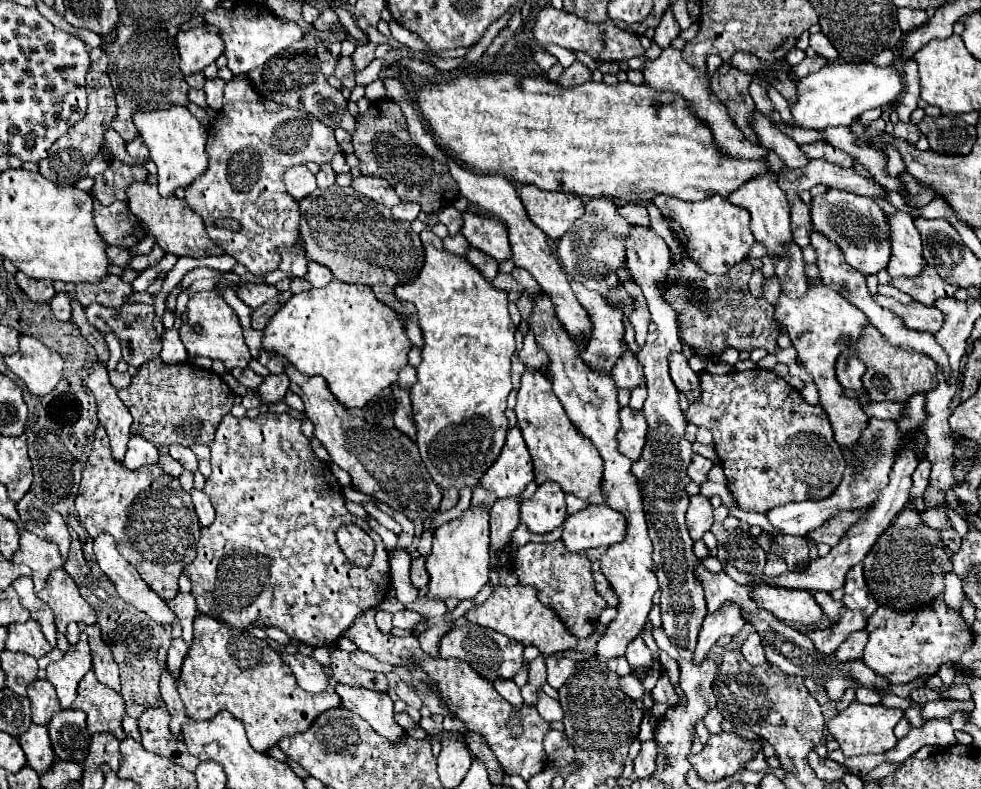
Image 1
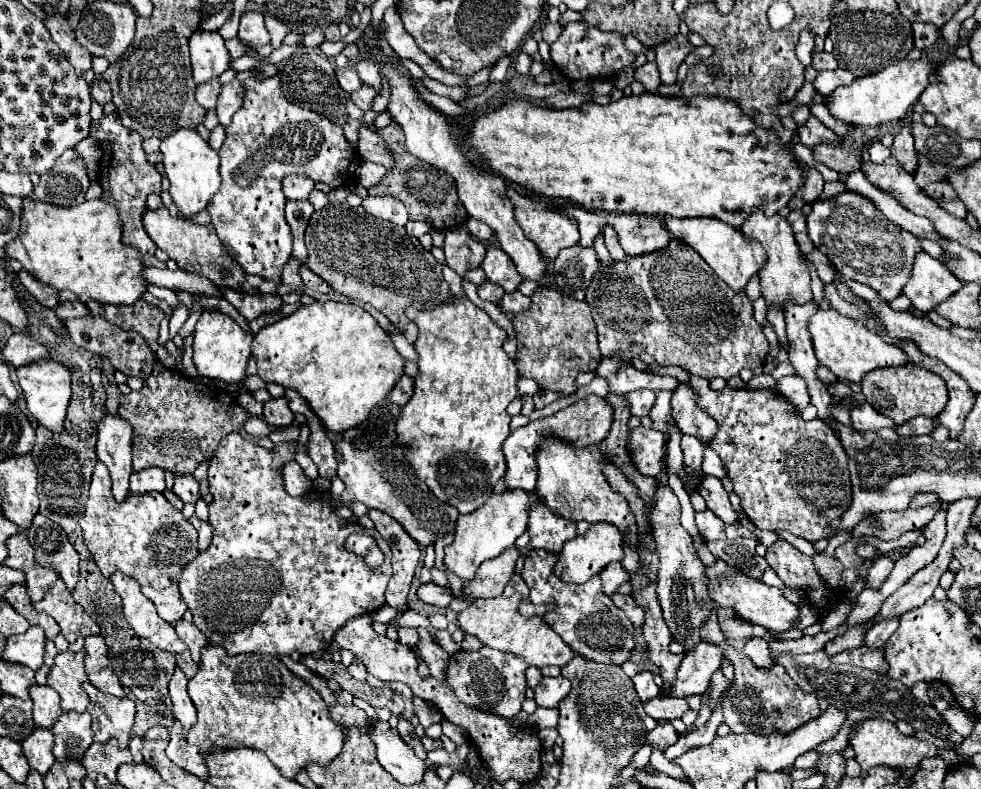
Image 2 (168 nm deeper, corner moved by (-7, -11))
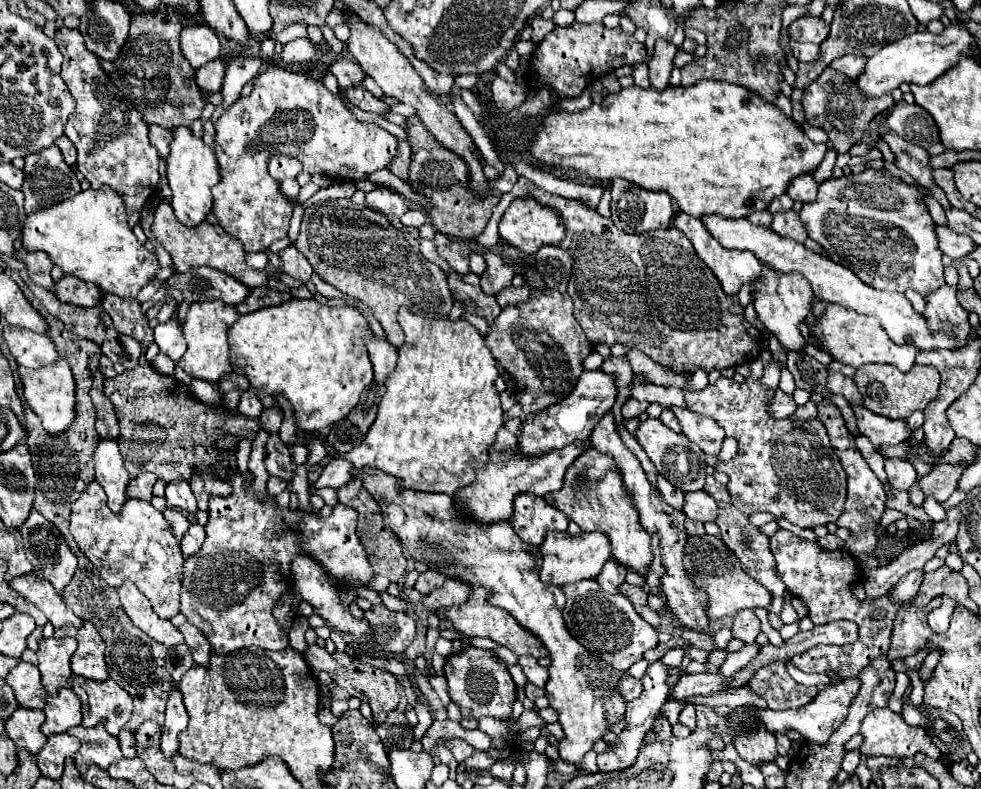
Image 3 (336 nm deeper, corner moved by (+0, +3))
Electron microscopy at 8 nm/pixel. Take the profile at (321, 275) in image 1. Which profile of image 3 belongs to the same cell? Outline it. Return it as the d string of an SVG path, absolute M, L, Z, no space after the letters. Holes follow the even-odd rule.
M287 246L285 250L281 250L279 258L281 258L281 272L285 272L285 274L297 278L297 280L301 280L303 284L309 282L313 268L307 262L307 258L295 246Z

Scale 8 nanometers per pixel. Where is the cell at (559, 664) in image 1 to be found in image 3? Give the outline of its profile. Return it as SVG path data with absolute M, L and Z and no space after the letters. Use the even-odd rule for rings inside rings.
M519 656L519 666L523 668L523 674L527 676L529 682L533 682L535 686L545 686L547 682L547 668L537 664L537 658L533 656Z

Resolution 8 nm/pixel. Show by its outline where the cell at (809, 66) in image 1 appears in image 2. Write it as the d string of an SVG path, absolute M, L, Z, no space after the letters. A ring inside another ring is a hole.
M838 68L838 70L832 70L832 72L818 72L816 80L812 82L814 84L814 90L822 96L828 96L834 88L838 86L844 86L844 84L850 84L854 80L854 74L844 70L844 68Z

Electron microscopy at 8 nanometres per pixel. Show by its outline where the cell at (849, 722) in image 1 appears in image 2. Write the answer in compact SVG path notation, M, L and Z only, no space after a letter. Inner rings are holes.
M860 720L856 724L852 736L848 738L848 744L854 748L856 762L860 764L862 772L868 772L872 766L878 766L878 764L906 770L906 768L918 764L920 760L938 754L938 748L934 744L918 740L916 736L904 736L904 734L900 734L898 728L896 728L896 724L892 724L888 720Z

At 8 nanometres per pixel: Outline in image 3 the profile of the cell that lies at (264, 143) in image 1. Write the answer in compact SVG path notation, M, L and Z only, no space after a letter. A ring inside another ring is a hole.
M269 66L255 78L253 90L247 98L239 98L229 106L215 122L215 154L219 160L223 180L213 188L215 206L213 214L219 224L243 242L245 252L259 252L269 248L275 240L287 236L293 206L283 202L277 182L267 174L267 164L273 154L289 154L299 158L305 172L323 174L333 180L365 180L369 174L389 168L393 156L397 156L397 138L373 122L361 122L341 100L339 94L331 94L323 82L307 78L299 72L289 72L281 66Z

